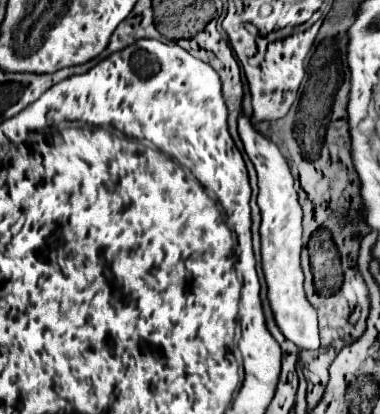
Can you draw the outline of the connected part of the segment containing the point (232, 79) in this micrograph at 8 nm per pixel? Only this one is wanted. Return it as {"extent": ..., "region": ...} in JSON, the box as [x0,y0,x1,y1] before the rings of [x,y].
{"extent":[188,20,242,150],"region":[[[212,20],[206,28],[200,30],[198,36],[188,38],[190,46],[198,46],[198,56],[200,60],[208,62],[220,76],[222,80],[222,92],[224,100],[228,106],[228,126],[234,142],[242,150],[242,140],[238,136],[238,116],[242,114],[242,82],[240,82],[240,66],[237,59],[232,56],[233,51],[228,46],[228,42],[218,34],[216,30],[216,20]]]}

